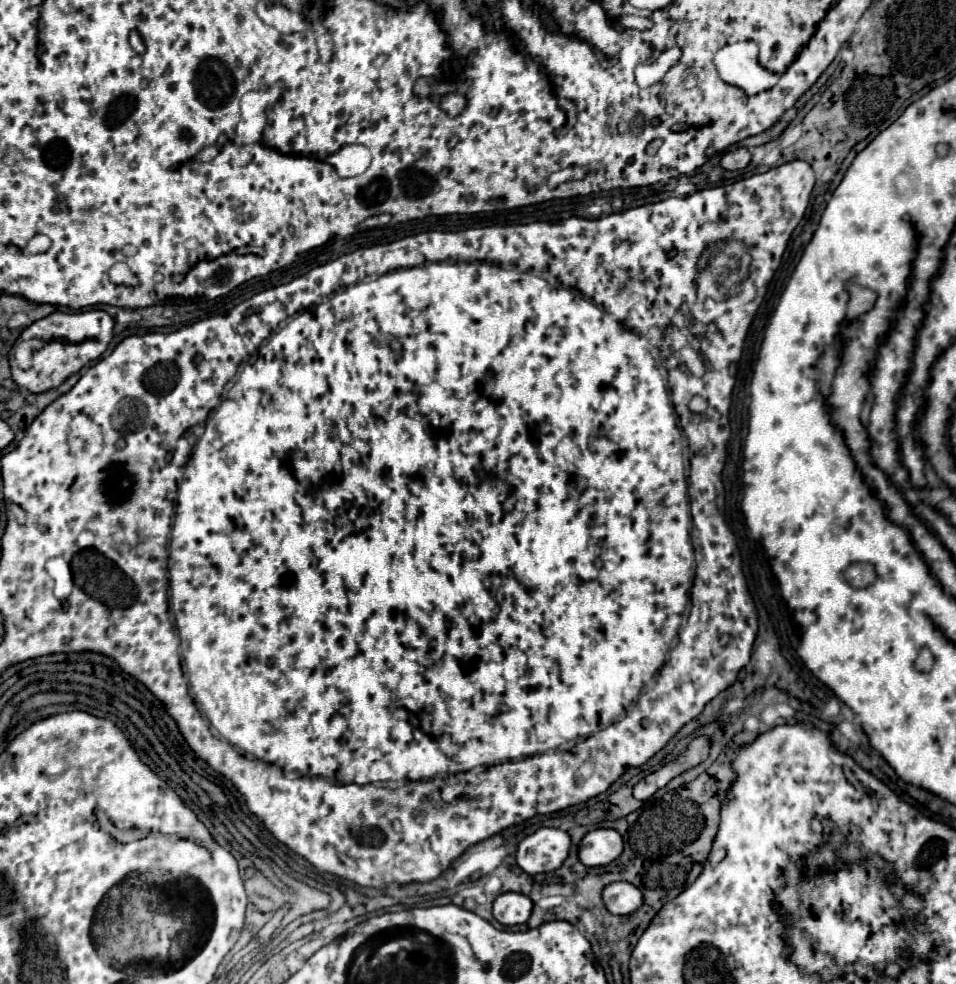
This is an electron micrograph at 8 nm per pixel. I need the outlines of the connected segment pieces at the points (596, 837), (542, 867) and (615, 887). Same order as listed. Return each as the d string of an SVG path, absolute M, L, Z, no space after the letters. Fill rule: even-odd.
M594 829L582 837L578 859L586 867L608 865L608 861L614 861L620 855L622 845L624 843L614 829Z
M542 827L518 843L516 863L530 875L548 873L562 865L568 849L570 837L566 831Z
M610 883L602 891L604 907L612 915L630 915L640 907L640 891L628 883Z

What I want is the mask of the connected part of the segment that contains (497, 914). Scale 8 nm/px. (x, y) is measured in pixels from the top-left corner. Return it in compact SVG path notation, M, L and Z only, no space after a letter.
M502 893L492 907L494 919L502 925L526 923L532 913L532 901L522 893Z

